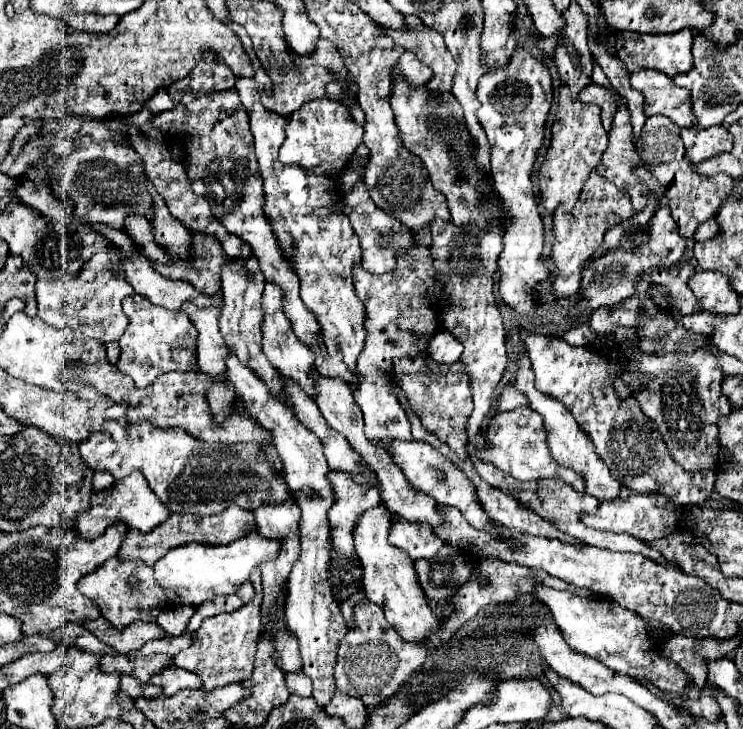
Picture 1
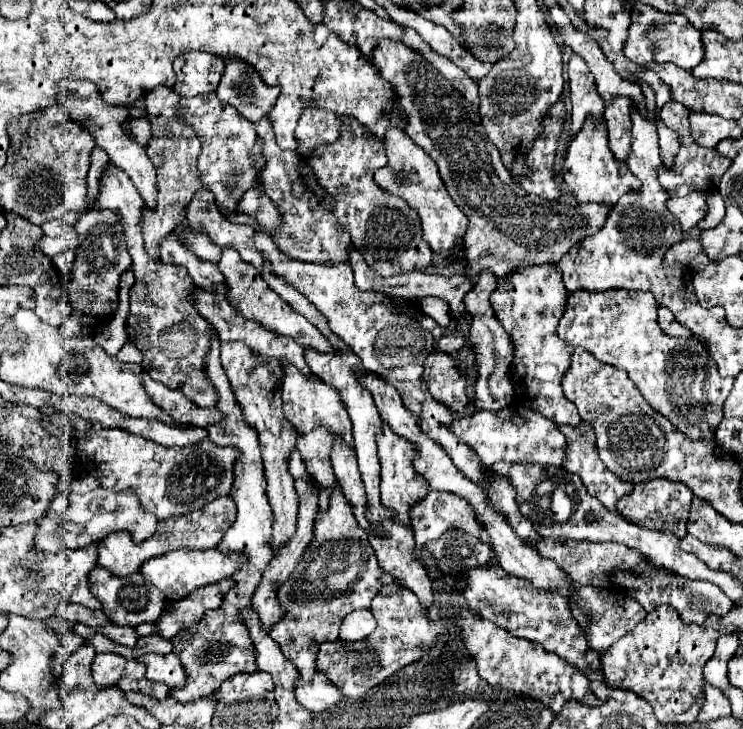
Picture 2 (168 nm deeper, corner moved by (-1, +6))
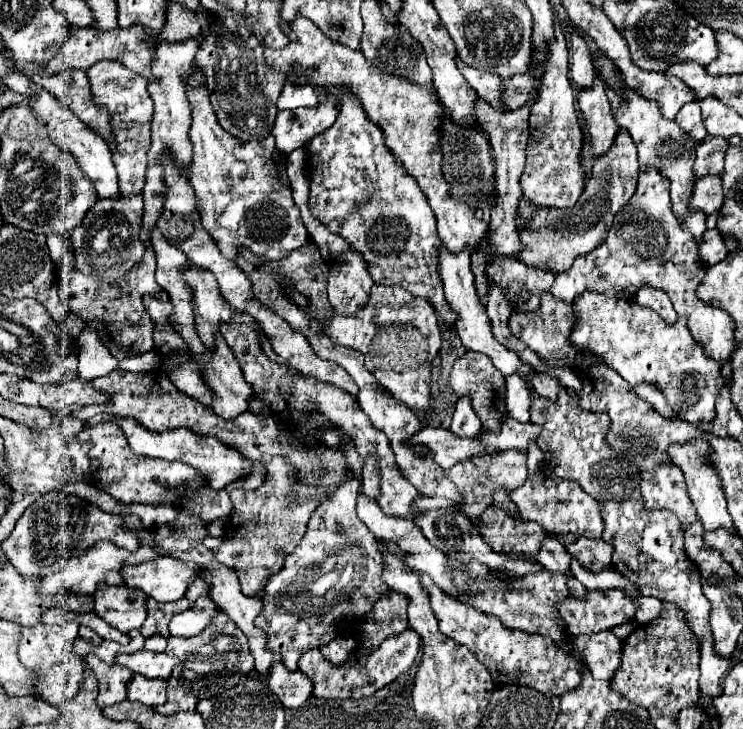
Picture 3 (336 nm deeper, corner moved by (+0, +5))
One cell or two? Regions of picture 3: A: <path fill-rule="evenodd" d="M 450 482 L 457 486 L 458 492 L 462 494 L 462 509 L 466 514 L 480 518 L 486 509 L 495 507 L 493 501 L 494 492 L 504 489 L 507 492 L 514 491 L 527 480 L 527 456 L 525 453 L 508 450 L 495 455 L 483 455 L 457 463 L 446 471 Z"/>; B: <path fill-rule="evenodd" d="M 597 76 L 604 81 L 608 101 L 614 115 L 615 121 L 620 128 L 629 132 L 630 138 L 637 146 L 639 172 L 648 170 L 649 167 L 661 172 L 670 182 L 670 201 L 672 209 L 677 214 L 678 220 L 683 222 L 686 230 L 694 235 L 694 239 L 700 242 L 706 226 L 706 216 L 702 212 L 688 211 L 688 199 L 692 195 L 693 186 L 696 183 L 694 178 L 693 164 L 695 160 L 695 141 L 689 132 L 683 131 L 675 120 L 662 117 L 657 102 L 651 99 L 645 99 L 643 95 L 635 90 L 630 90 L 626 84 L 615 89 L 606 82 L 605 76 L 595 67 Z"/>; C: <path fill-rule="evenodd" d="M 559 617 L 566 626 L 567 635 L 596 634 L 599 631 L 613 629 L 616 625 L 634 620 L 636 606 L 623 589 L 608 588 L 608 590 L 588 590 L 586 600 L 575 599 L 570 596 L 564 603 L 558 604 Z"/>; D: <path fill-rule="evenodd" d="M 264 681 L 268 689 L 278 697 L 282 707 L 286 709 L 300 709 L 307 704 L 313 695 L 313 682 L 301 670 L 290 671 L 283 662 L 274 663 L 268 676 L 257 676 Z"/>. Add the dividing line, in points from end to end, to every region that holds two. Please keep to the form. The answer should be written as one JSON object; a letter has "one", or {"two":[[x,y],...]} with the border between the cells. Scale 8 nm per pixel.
{"A":"one","B":"one","C":"one","D":"one"}

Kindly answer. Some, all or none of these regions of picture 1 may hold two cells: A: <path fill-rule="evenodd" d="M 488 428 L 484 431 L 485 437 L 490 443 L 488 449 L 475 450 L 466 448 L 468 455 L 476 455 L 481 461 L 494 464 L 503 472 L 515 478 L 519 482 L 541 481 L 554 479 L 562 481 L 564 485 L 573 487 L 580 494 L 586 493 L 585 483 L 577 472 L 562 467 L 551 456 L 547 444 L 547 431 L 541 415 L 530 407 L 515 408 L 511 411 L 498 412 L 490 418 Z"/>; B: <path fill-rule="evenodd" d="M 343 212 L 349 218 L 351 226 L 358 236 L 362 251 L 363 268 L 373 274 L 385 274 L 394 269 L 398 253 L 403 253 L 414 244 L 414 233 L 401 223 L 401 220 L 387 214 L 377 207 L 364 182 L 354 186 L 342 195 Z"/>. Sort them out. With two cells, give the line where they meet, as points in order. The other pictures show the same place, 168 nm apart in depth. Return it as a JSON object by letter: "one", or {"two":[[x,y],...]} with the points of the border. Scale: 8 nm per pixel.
{"A":"one","B":"one"}

